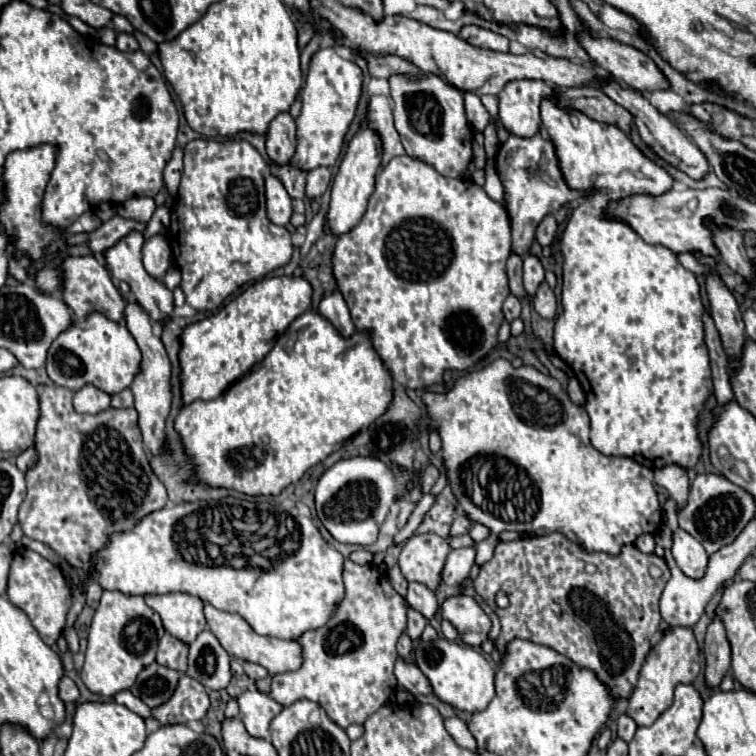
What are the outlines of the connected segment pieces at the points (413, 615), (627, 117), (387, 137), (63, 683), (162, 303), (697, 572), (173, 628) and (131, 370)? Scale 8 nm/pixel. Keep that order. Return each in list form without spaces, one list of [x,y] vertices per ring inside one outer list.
[[[406,606],[408,608],[408,622],[406,622],[406,632],[408,632],[408,636],[412,638],[412,640],[416,640],[416,638],[420,638],[420,634],[422,634],[422,630],[424,630],[424,626],[428,624],[428,620],[422,616],[422,614],[418,614],[412,606]]]
[[[596,86],[564,88],[560,94],[560,106],[576,108],[598,122],[616,124],[626,134],[630,134],[634,128],[634,116],[626,108],[618,106],[612,98],[606,98],[606,94],[602,94],[602,90]]]
[[[372,96],[368,108],[368,126],[378,134],[382,142],[382,166],[390,162],[390,154],[404,154],[404,146],[394,128],[392,106],[386,96]]]
[[[62,676],[62,678],[60,678],[58,696],[60,696],[60,700],[64,700],[64,702],[74,702],[74,700],[80,696],[78,686],[72,682],[72,678],[68,678],[68,676]]]
[[[132,230],[132,232],[126,234],[124,238],[120,238],[112,248],[104,250],[106,268],[108,268],[108,272],[110,272],[114,278],[124,280],[124,282],[132,288],[132,292],[134,292],[134,296],[136,296],[136,302],[150,314],[150,318],[152,318],[154,322],[160,322],[160,324],[162,324],[162,322],[166,322],[166,318],[170,316],[172,306],[174,306],[172,292],[170,292],[168,288],[164,288],[162,282],[154,280],[154,278],[144,270],[144,266],[142,266],[142,246],[144,246],[144,236],[142,236],[142,232]]]
[[[678,528],[672,532],[672,556],[678,564],[678,568],[690,576],[690,578],[702,578],[706,572],[706,562],[708,554],[704,546],[686,534],[686,530]]]
[[[146,594],[146,604],[154,608],[168,634],[178,638],[180,642],[194,642],[194,638],[206,630],[206,618],[202,612],[202,600],[190,594]]]
[[[92,312],[82,322],[74,320],[70,324],[70,330],[64,330],[52,342],[46,356],[46,372],[54,384],[70,388],[72,392],[80,390],[86,384],[94,384],[108,394],[116,394],[132,384],[134,376],[140,370],[140,358],[142,356],[138,344],[134,342],[126,326],[112,322],[98,312]]]

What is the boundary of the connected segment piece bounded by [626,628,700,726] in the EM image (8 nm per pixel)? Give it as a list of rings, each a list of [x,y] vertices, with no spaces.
[[[670,628],[666,630],[666,634],[658,640],[658,644],[650,650],[636,688],[632,690],[632,696],[628,698],[628,710],[626,714],[638,724],[638,726],[650,726],[652,722],[656,722],[656,718],[670,708],[672,696],[674,696],[674,688],[678,684],[692,684],[694,678],[700,672],[700,652],[698,652],[698,644],[696,638],[692,634],[690,628]]]

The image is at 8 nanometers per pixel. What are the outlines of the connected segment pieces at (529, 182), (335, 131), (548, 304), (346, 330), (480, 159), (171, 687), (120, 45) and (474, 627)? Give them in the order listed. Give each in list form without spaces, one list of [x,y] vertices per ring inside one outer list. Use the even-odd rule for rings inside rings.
[[[540,132],[530,138],[520,138],[510,134],[510,138],[498,148],[496,170],[504,186],[504,202],[512,224],[512,246],[516,254],[528,252],[530,244],[534,242],[536,226],[546,214],[550,214],[552,210],[560,210],[564,204],[572,200],[590,196],[590,192],[574,190],[566,184],[562,170],[558,166],[554,144],[546,140]]]
[[[320,48],[312,54],[308,76],[302,88],[302,110],[296,118],[296,152],[290,160],[300,170],[314,170],[318,166],[334,166],[344,136],[354,120],[356,106],[362,92],[362,70],[354,60],[344,60],[334,48]]]
[[[546,282],[540,284],[536,296],[532,298],[532,306],[542,318],[554,318],[556,316],[556,296]]]
[[[332,292],[330,296],[326,296],[320,302],[318,312],[342,334],[342,338],[350,338],[350,334],[356,332],[352,318],[350,318],[350,312],[348,312],[348,306],[346,306],[340,292]]]
[[[475,132],[473,135],[473,162],[477,169],[483,168],[486,164],[486,153],[484,150],[484,136],[481,132]]]
[[[152,662],[148,668],[144,668],[130,692],[140,698],[148,708],[164,704],[176,690],[180,674],[176,670],[170,670],[166,666],[160,666],[158,662]]]
[[[118,32],[116,36],[116,48],[122,50],[122,52],[134,52],[138,50],[138,42],[132,34],[124,34],[124,32]]]
[[[456,594],[446,598],[440,606],[440,614],[442,620],[448,620],[458,630],[462,642],[472,648],[478,648],[490,634],[492,622],[472,596]]]

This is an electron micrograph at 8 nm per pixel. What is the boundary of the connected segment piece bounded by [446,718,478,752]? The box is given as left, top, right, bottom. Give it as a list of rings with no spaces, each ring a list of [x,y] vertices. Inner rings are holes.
[[[448,718],[448,720],[446,720],[446,730],[448,730],[448,732],[450,732],[450,736],[456,740],[456,744],[458,744],[458,746],[468,748],[468,750],[472,750],[472,752],[474,752],[474,750],[478,750],[474,736],[470,734],[468,726],[466,726],[460,718]]]

